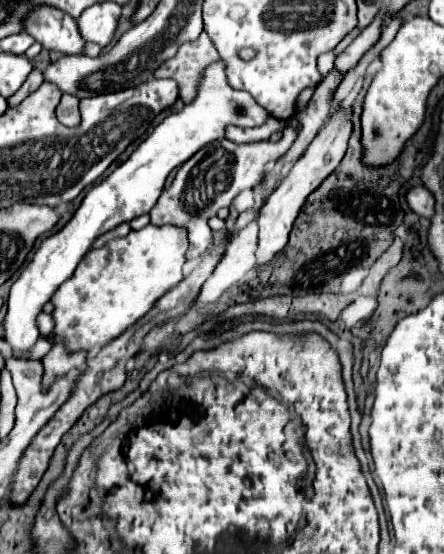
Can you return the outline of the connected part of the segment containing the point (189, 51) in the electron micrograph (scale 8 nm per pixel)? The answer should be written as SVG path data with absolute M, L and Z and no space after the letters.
M202 32L196 40L186 42L178 48L176 56L160 64L160 70L154 70L154 78L172 78L178 84L180 98L190 102L196 94L196 82L204 66L216 62L218 50L214 48L212 40L206 32Z

